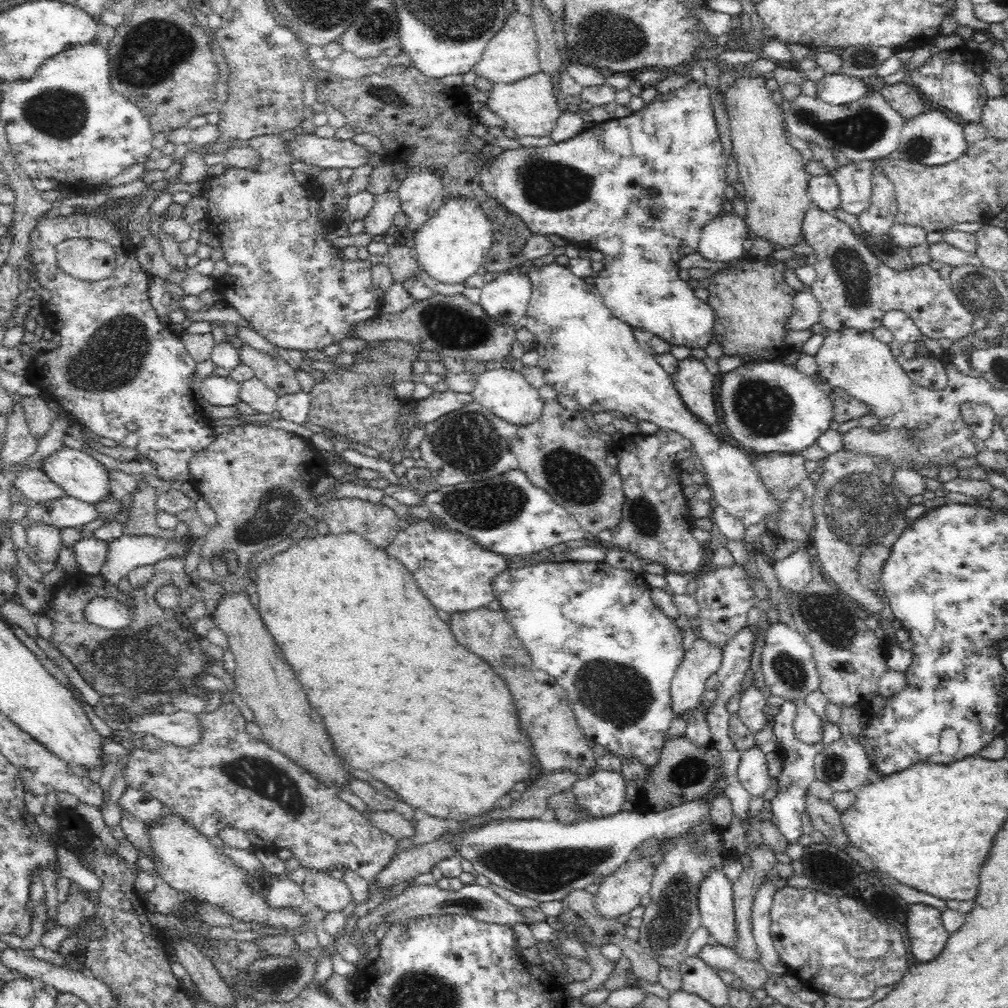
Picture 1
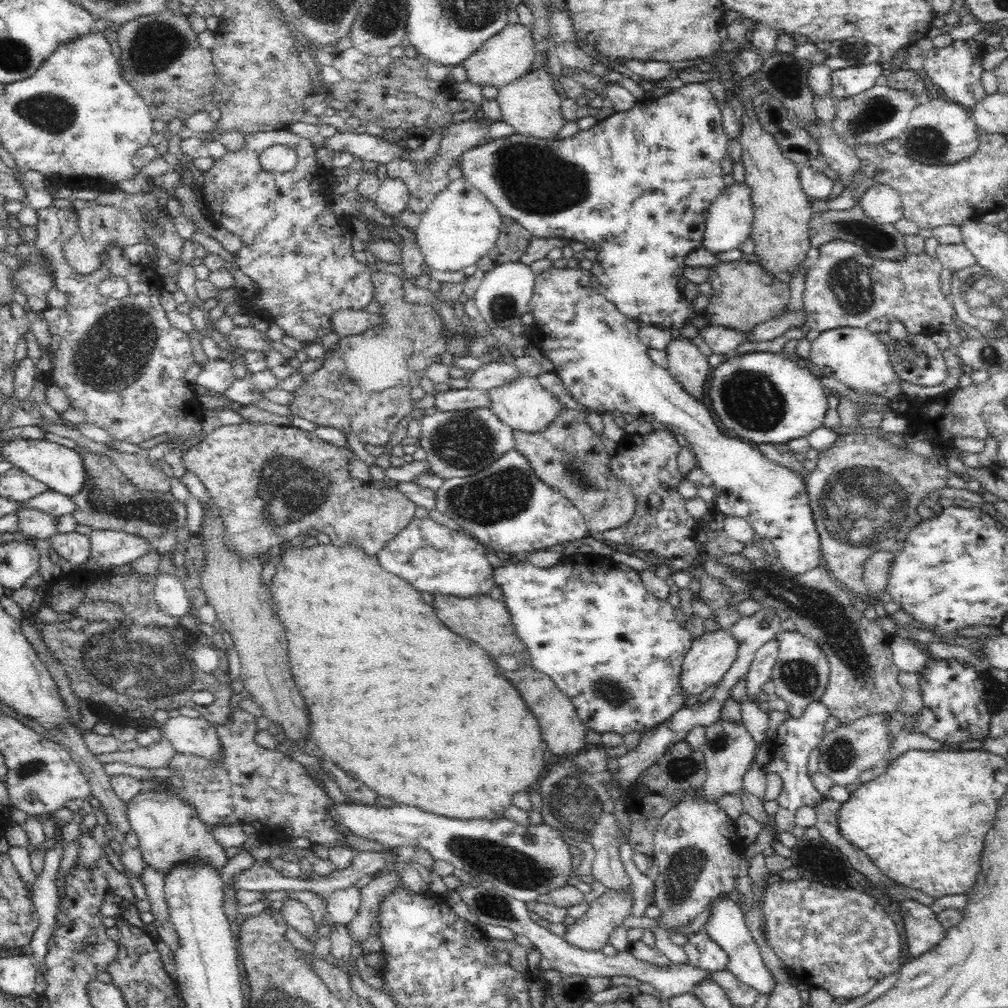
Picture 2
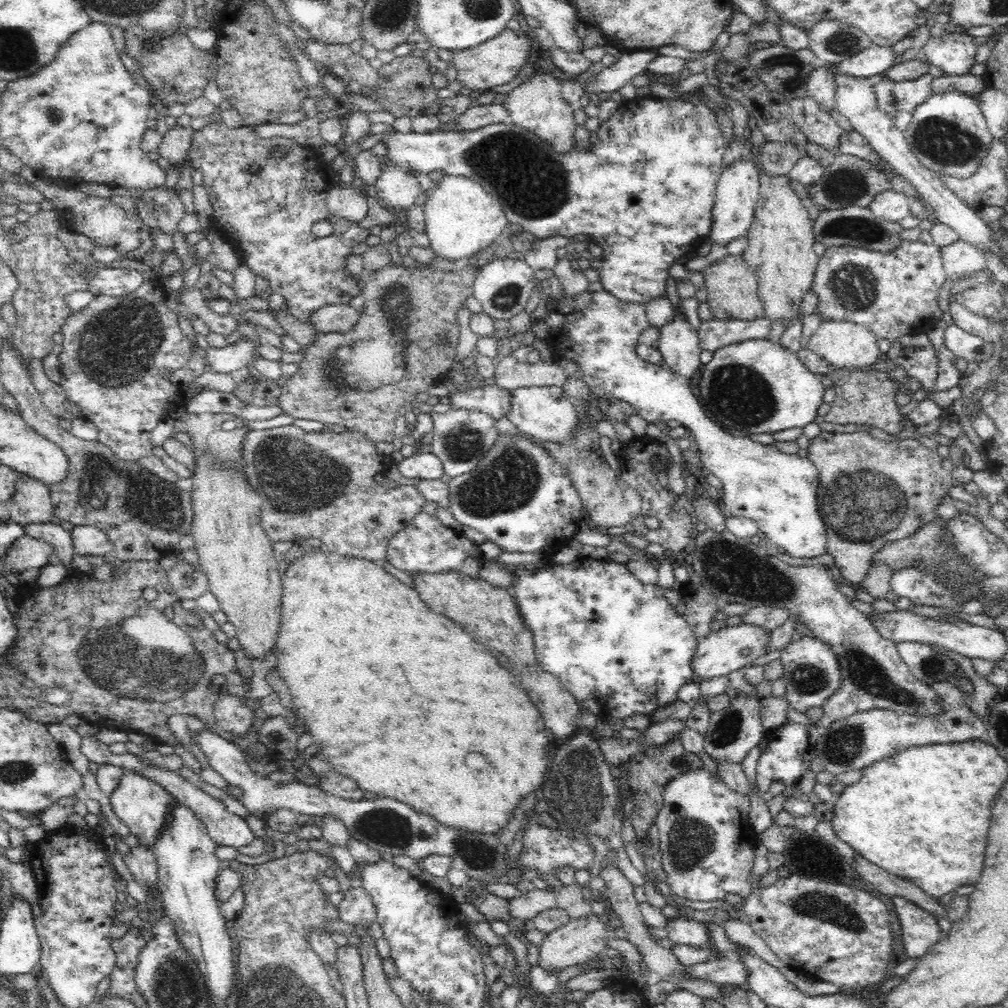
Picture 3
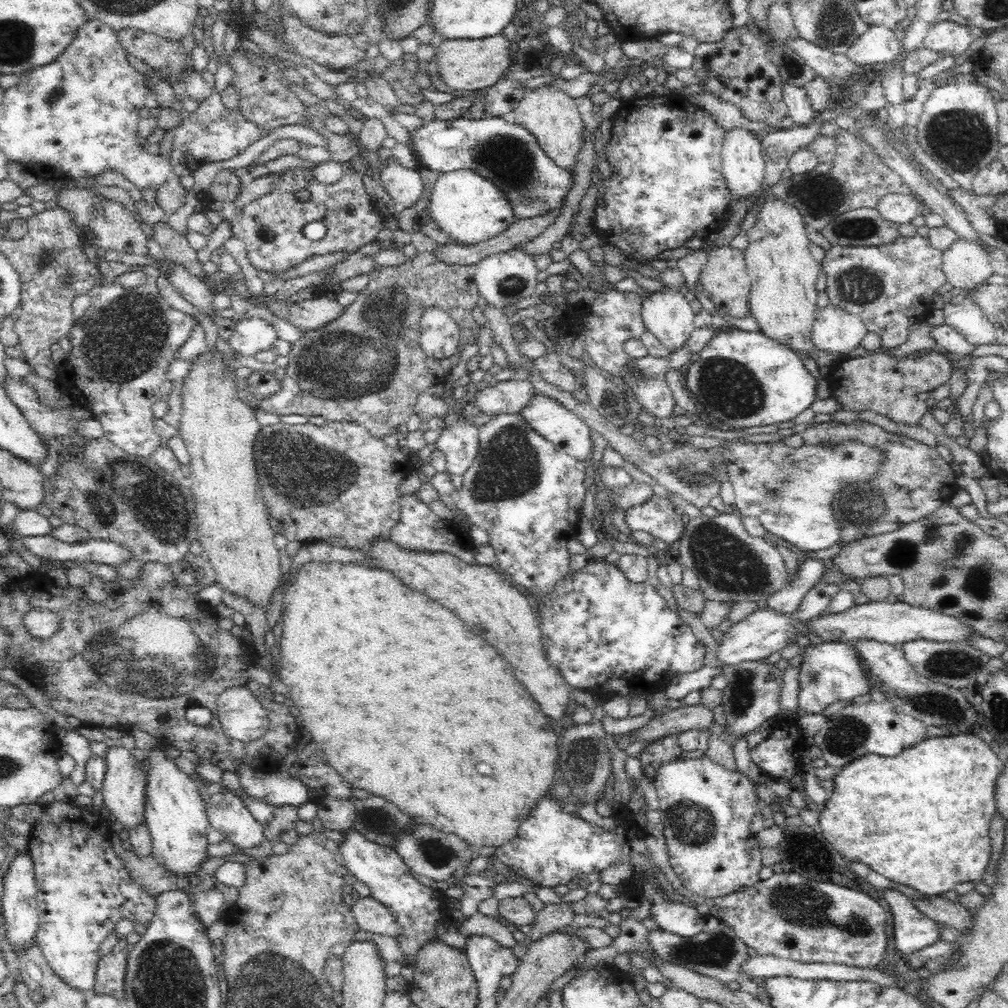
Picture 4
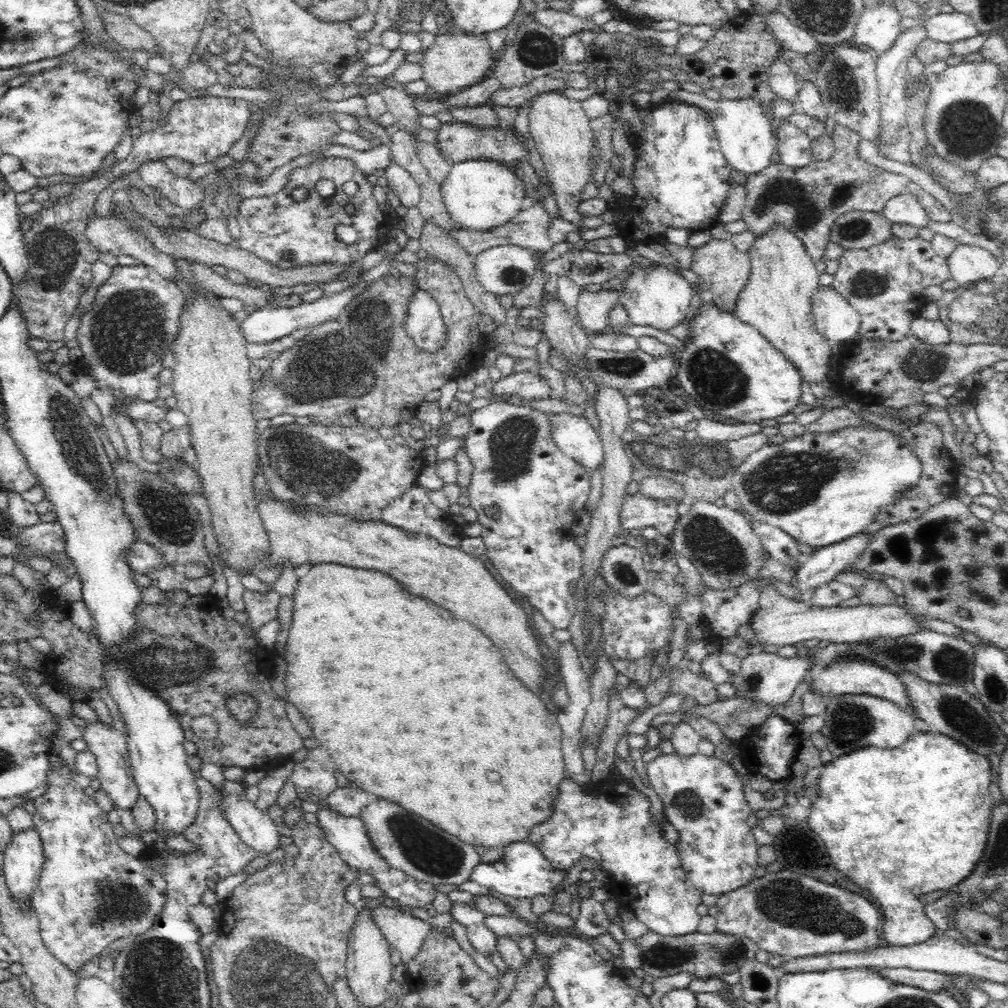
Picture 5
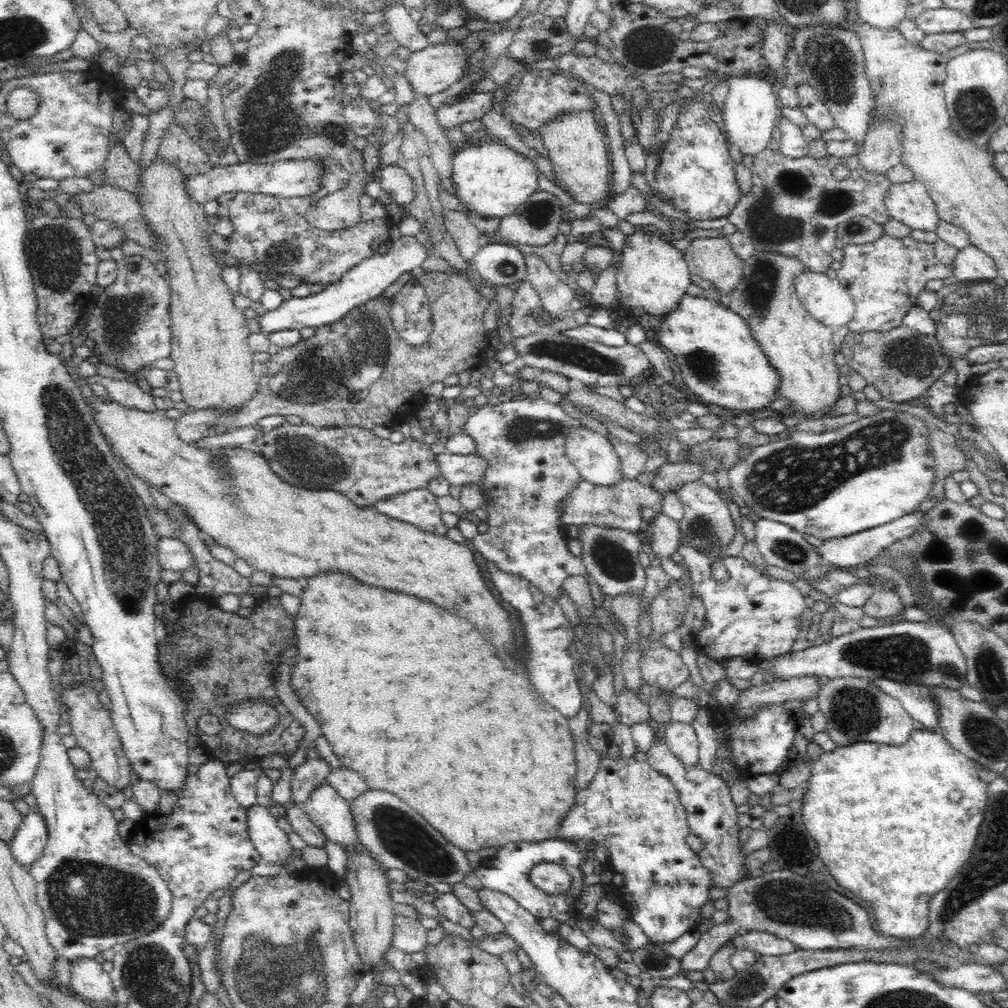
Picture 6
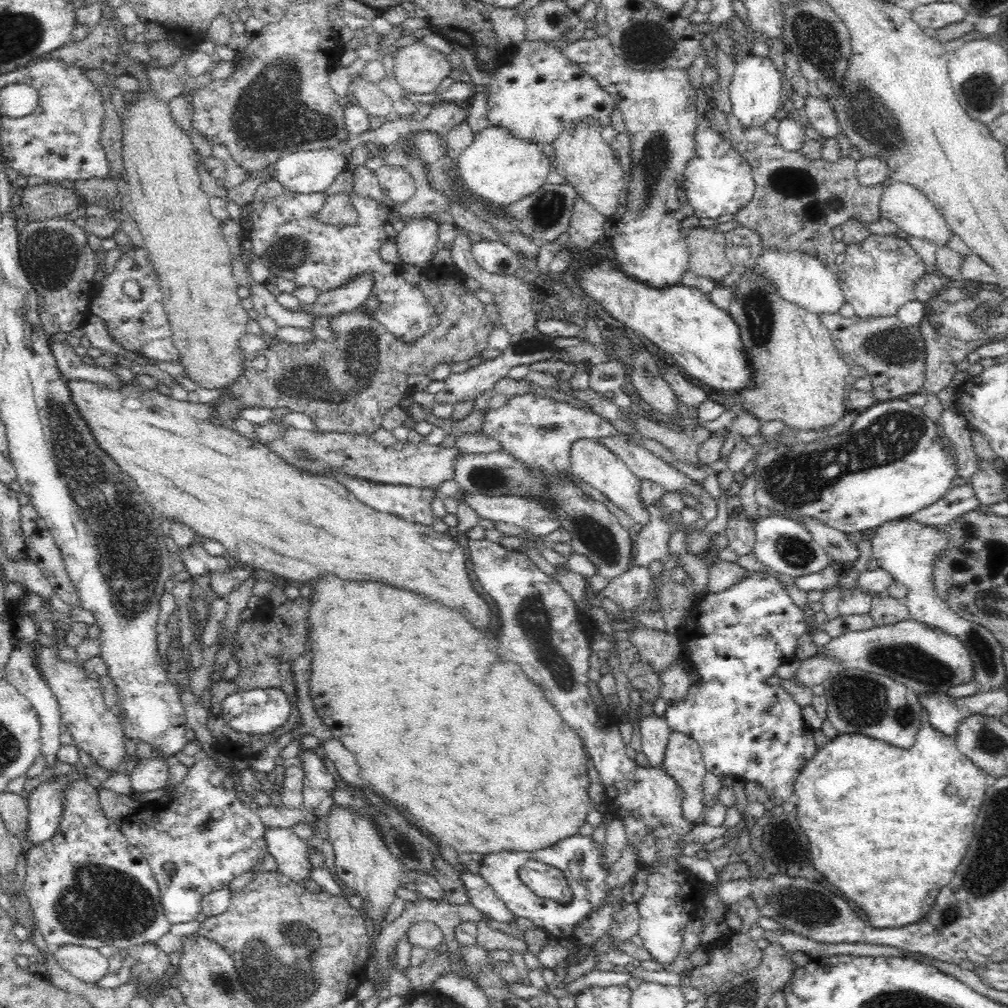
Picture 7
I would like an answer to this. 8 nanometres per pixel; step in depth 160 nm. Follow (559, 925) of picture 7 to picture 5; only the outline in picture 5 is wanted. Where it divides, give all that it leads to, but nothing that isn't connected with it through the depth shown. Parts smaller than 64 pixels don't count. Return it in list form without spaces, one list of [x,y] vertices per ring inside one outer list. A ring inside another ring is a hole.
[[[520,841],[507,844],[500,851],[501,857],[498,861],[476,865],[471,875],[472,881],[490,892],[498,892],[516,899],[526,898],[532,901],[539,894],[558,894],[558,887],[566,878],[567,872],[552,868],[552,864],[542,855],[538,846],[534,847],[530,841]]]

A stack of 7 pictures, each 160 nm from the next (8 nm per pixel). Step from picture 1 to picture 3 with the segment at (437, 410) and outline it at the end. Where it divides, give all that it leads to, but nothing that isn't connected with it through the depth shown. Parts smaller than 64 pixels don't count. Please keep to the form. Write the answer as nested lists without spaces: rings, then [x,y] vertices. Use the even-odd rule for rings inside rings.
[[[481,385],[465,391],[450,389],[448,397],[456,409],[476,410],[496,419],[508,417],[511,410],[512,393],[496,385]]]

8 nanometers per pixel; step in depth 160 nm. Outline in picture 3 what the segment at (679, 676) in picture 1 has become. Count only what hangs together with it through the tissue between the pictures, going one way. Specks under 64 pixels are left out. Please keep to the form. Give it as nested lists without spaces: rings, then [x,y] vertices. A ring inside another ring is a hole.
[[[742,622],[733,626],[726,625],[716,632],[712,631],[699,640],[698,648],[696,648],[694,656],[692,656],[692,669],[694,669],[692,682],[696,683],[695,678],[702,679],[703,681],[714,678],[714,676],[727,676],[730,672],[734,672],[734,670],[740,670],[743,666],[750,665],[753,660],[766,654],[766,644],[768,644],[768,640],[770,640],[770,633],[768,633],[764,627]]]

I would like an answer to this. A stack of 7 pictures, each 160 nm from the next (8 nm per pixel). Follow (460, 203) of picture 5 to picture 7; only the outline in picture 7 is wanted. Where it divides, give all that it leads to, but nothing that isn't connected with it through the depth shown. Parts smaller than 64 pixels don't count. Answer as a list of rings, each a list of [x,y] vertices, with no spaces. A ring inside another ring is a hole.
[[[494,125],[475,133],[472,144],[456,155],[456,159],[466,188],[478,198],[504,209],[536,192],[545,183],[554,165],[540,145],[512,136],[508,129]]]

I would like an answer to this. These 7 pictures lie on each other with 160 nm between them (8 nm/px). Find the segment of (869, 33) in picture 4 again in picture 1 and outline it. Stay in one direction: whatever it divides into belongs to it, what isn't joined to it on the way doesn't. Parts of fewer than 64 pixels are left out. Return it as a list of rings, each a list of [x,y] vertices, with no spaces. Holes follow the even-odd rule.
[[[826,74],[817,84],[817,97],[833,105],[846,104],[866,95],[871,81],[845,76]]]

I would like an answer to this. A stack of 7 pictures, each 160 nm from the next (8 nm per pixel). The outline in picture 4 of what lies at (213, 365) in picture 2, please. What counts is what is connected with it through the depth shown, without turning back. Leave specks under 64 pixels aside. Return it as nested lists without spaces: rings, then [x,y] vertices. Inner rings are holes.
[[[252,314],[250,317],[240,318],[227,342],[234,351],[254,357],[257,352],[272,349],[278,340],[274,326],[264,318]]]

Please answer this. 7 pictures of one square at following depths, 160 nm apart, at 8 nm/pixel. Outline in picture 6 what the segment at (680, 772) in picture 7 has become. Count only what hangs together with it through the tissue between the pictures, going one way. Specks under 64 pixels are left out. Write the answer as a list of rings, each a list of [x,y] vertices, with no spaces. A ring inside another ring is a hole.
[[[672,721],[665,728],[664,742],[674,757],[686,767],[696,769],[699,764],[699,741],[691,724]]]

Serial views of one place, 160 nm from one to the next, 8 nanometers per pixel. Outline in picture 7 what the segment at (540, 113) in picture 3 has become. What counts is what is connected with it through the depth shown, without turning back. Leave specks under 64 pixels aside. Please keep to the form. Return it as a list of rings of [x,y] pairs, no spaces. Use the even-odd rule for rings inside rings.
[[[586,118],[578,120],[572,130],[562,132],[551,144],[555,149],[553,164],[558,174],[576,188],[584,202],[588,202],[608,218],[621,210],[628,171],[623,168],[611,145],[600,135],[601,132],[602,126],[593,118]]]

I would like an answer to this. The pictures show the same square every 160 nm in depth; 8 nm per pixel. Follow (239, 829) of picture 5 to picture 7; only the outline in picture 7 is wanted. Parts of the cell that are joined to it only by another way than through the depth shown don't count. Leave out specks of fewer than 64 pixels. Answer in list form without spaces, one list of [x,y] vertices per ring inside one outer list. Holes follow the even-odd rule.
[[[268,828],[266,850],[274,856],[277,870],[292,881],[302,885],[311,878],[314,869],[310,862],[307,841],[294,834],[291,829]]]

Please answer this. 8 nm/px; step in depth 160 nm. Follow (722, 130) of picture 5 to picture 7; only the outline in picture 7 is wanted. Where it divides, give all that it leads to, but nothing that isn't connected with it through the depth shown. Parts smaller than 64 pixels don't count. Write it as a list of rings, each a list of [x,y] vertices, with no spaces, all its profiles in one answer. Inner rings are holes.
[[[745,53],[735,62],[735,72],[729,86],[729,96],[733,112],[732,116],[740,121],[742,127],[762,127],[774,114],[782,108],[781,91],[786,87],[780,70],[774,66],[770,57]]]

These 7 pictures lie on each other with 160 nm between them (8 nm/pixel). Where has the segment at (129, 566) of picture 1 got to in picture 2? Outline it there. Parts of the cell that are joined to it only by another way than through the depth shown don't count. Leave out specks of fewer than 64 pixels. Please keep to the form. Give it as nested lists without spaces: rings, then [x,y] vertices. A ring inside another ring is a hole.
[[[92,529],[89,539],[91,557],[98,561],[103,572],[108,573],[114,566],[131,564],[144,553],[156,551],[155,544],[128,533]]]

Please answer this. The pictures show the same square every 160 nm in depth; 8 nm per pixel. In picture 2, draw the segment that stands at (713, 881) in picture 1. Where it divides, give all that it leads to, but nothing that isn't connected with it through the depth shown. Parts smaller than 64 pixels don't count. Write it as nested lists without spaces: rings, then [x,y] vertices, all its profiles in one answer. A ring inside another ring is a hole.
[[[721,895],[710,902],[710,904],[713,904],[713,909],[702,930],[708,933],[708,936],[720,945],[720,948],[723,948],[728,955],[729,961],[726,970],[735,974],[736,978],[757,990],[759,994],[770,996],[774,986],[776,986],[776,979],[774,979],[770,969],[764,965],[760,949],[746,927],[745,914],[741,911],[741,904],[730,900],[728,895]]]

